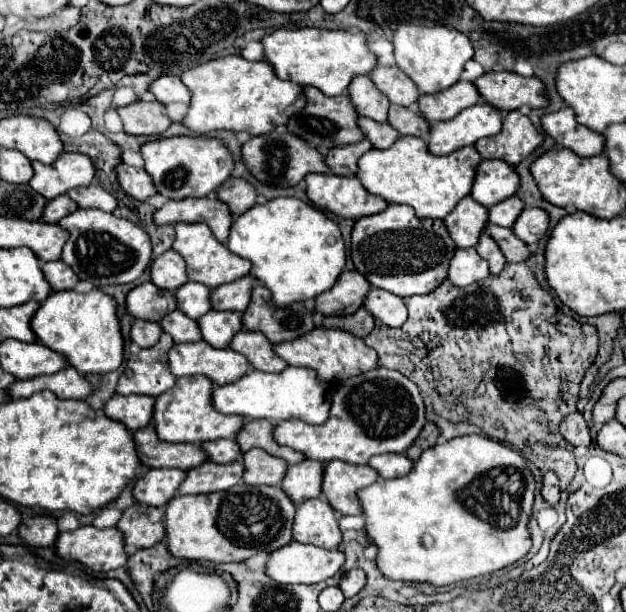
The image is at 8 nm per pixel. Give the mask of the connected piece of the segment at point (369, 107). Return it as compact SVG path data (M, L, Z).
M368 75L354 77L348 87L348 95L358 109L358 115L370 117L374 121L386 121L390 101L386 99L386 95L382 95L382 91L378 91Z

